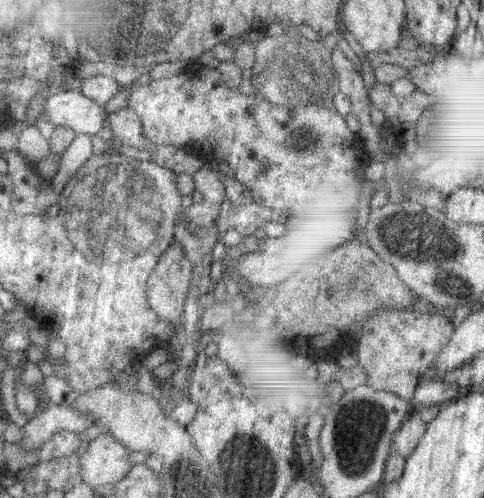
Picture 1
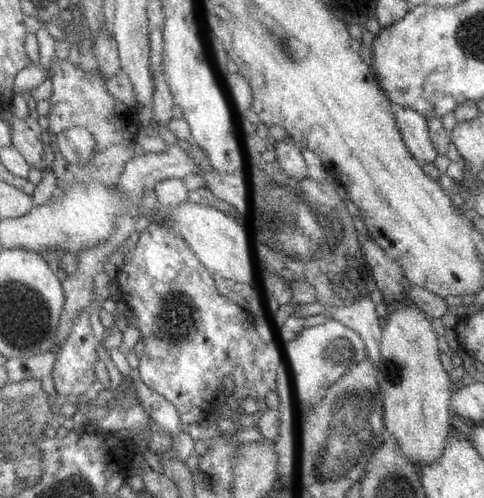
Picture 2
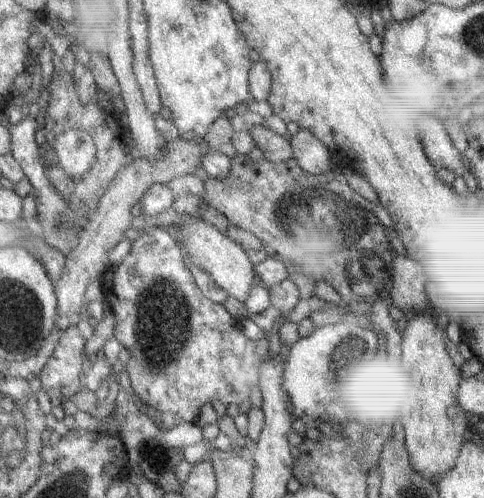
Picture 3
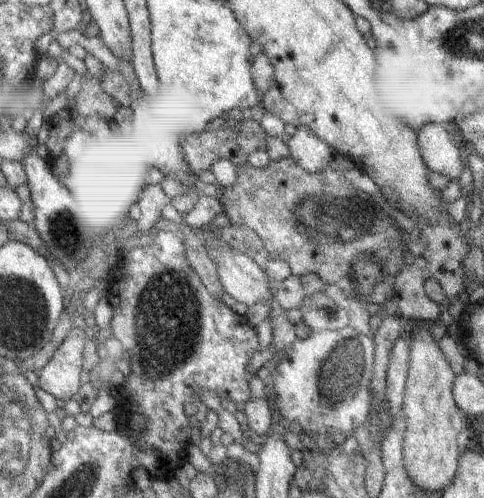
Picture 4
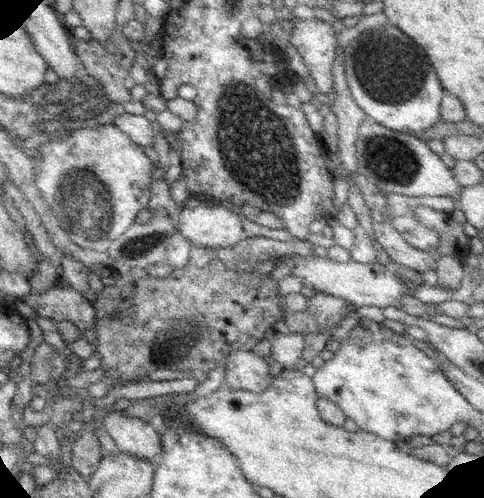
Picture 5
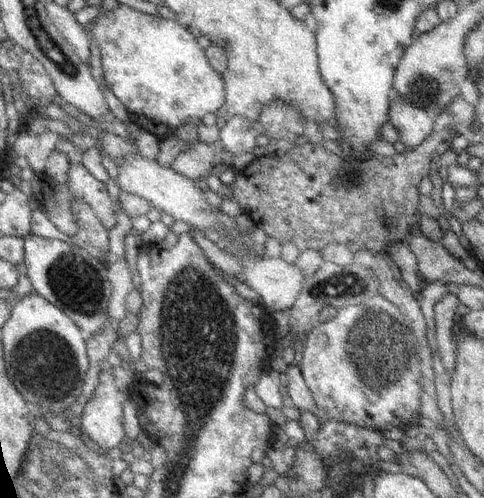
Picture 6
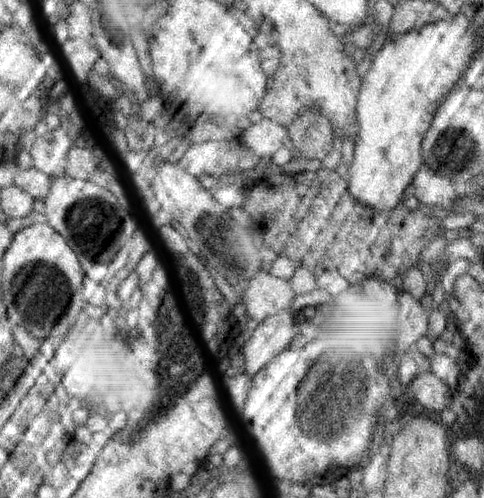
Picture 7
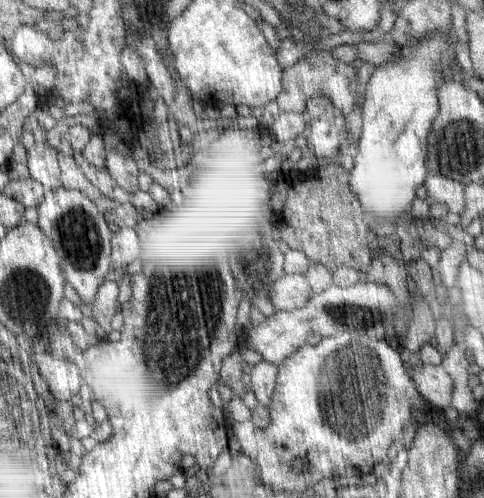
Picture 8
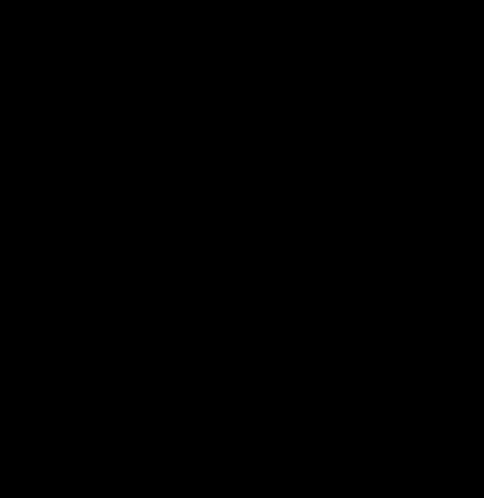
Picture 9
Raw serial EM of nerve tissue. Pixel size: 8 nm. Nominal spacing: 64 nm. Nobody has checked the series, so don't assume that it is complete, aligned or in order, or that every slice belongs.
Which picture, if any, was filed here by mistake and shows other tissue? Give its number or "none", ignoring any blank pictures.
1

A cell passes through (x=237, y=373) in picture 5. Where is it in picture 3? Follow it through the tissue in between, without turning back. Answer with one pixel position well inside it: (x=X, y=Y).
(x=313, y=158)

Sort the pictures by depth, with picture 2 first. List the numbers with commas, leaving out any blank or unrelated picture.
2, 3, 4, 5, 6, 7, 8

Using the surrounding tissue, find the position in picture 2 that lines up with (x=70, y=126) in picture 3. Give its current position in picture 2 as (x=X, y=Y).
(x=81, y=124)

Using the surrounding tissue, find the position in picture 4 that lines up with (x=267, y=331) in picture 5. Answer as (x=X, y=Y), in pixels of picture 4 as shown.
(x=270, y=168)

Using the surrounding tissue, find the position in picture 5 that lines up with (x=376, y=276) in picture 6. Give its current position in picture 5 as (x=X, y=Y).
(x=107, y=268)

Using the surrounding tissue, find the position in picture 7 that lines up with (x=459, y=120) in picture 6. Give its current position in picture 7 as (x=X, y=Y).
(x=479, y=190)

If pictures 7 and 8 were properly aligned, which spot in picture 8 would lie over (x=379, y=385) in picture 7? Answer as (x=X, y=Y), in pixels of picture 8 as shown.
(x=392, y=380)

